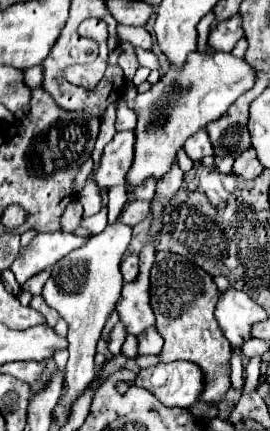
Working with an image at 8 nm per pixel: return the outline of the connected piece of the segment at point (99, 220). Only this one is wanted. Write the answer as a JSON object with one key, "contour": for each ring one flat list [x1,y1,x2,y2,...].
{"contour":[[103,206,97,214,93,214,89,218,83,218,81,220,81,226,87,228,91,234,99,234,107,226,107,208]]}

